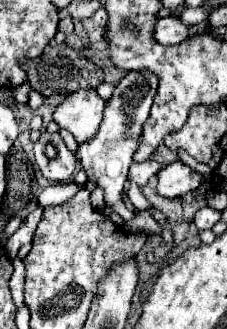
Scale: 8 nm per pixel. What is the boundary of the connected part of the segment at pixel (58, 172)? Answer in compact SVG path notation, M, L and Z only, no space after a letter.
M43 132L41 138L35 142L35 160L45 178L51 182L67 182L71 180L77 160L75 154L65 146L59 134Z

